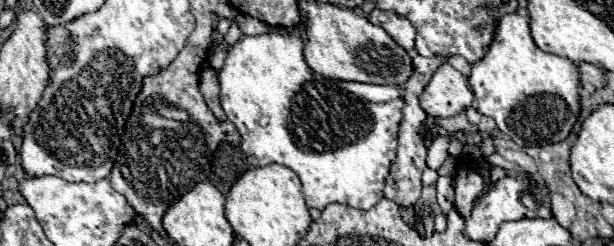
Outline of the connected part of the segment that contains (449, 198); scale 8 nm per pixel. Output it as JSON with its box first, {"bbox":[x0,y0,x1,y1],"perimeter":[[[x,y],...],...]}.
{"bbox":[436,176,454,216],"perimeter":[[[440,176],[436,182],[437,202],[445,216],[454,208],[453,179]]]}

